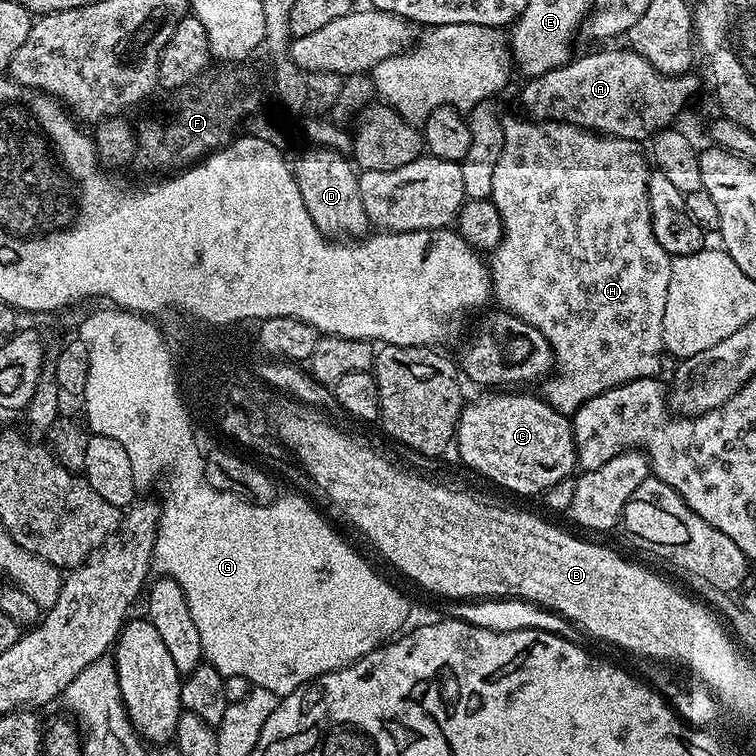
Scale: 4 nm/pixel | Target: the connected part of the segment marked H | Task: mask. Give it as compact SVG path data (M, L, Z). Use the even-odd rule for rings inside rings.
M520 116L514 117L513 120L504 120L502 158L498 158L498 166L494 166L494 186L490 199L502 218L504 233L498 246L490 253L491 295L500 303L497 305L503 311L534 326L534 330L538 330L550 342L555 374L547 377L546 399L554 410L571 414L578 411L590 398L616 388L619 384L657 375L660 356L665 355L662 314L666 314L666 290L670 290L670 266L673 257L669 256L666 250L662 250L662 246L658 246L658 238L654 238L648 205L650 164L646 156L644 161L644 156L640 153L641 145L637 141L623 140L617 136L601 136L587 128L566 124L563 120L538 120Z

